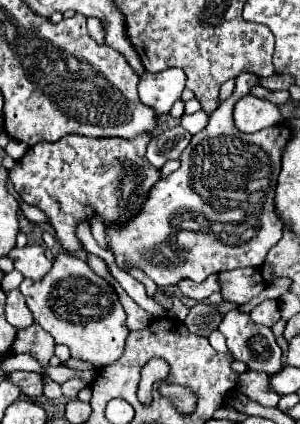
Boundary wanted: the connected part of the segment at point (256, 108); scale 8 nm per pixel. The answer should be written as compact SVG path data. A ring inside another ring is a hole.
M245 95L243 99L237 101L233 117L235 117L235 127L243 133L255 133L265 127L283 123L283 117L281 117L277 105L273 105L265 99L253 97L253 95Z

